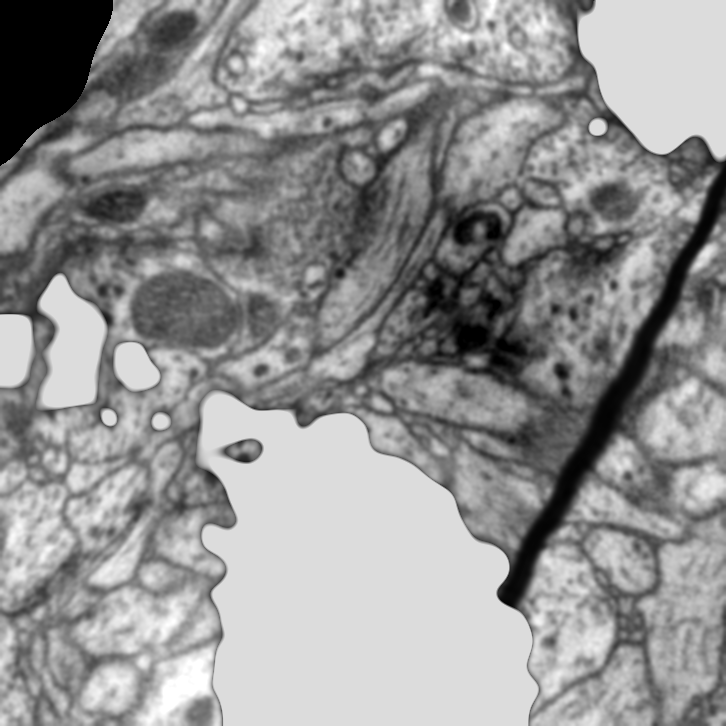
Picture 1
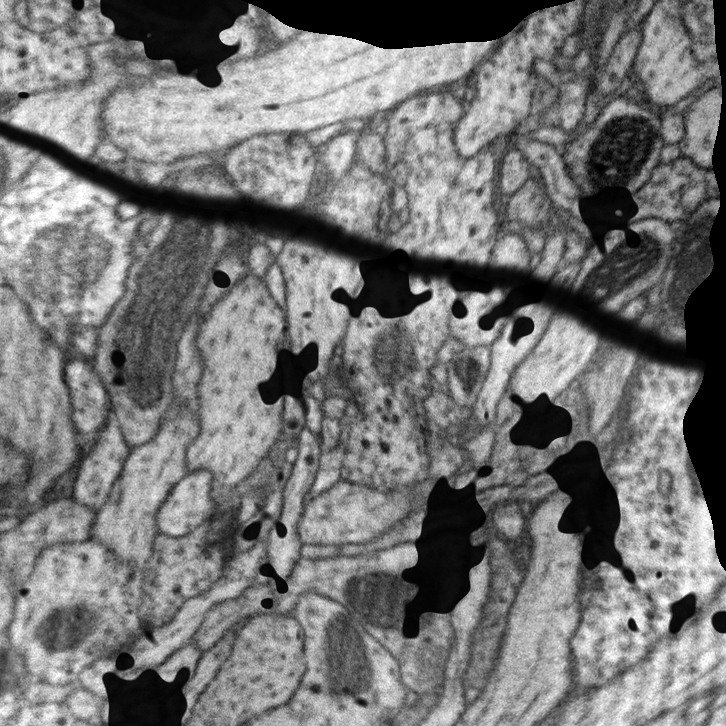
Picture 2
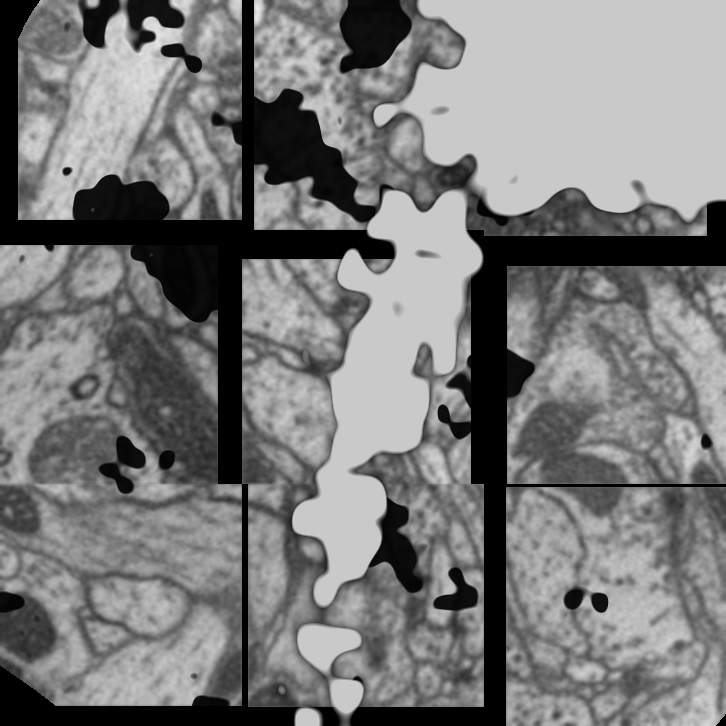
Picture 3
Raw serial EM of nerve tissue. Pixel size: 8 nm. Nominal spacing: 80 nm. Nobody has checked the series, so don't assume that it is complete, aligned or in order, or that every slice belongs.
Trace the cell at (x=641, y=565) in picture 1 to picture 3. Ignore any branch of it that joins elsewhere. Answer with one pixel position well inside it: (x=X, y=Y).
(x=99, y=273)

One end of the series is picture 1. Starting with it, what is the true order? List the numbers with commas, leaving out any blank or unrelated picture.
1, 3, 2

